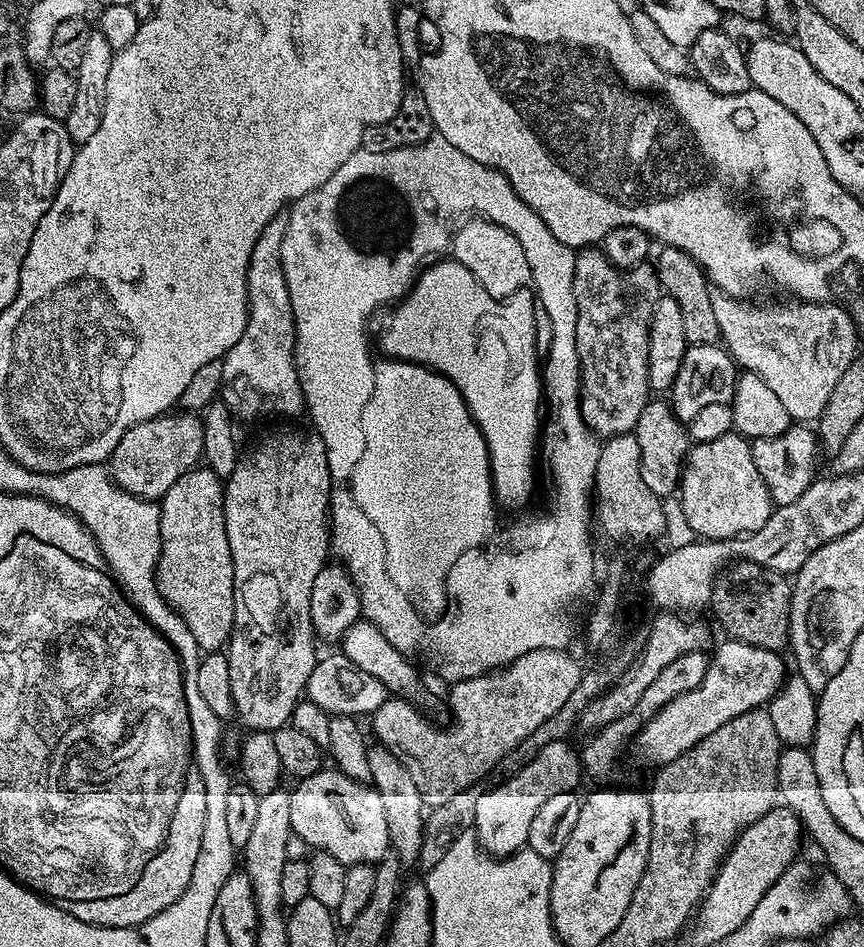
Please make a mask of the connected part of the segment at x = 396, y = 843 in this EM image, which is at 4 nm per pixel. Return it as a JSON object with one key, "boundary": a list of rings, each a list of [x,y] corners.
{"boundary":[[[379,746],[369,747],[371,783],[376,793],[382,798],[382,806],[386,813],[388,842],[405,865],[415,865],[420,859],[420,847],[424,841],[424,821],[426,819],[426,802],[418,794],[418,786],[414,786],[414,778],[410,778],[410,770],[394,758],[388,750]]]}

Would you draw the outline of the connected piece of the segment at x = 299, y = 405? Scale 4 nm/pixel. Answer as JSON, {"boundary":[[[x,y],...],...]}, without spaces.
{"boundary":[[[287,215],[275,216],[258,234],[248,263],[248,317],[242,338],[230,346],[220,365],[219,399],[240,420],[263,416],[296,416],[305,411],[302,386],[296,369],[296,319],[282,270],[282,242],[286,238]]]}

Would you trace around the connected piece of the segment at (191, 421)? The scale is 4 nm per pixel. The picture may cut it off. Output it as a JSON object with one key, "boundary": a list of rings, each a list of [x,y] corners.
{"boundary":[[[176,410],[171,414],[156,416],[153,420],[138,422],[138,426],[130,426],[130,430],[122,434],[118,446],[114,446],[110,457],[112,481],[138,498],[159,501],[166,490],[170,490],[170,486],[182,478],[182,474],[192,471],[201,463],[203,436],[201,417],[188,410]]]}

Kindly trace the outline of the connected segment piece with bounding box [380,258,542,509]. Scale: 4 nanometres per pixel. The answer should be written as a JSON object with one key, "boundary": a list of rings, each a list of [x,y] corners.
{"boundary":[[[440,258],[435,262],[429,263],[417,275],[415,284],[408,289],[403,299],[392,310],[392,317],[389,318],[388,325],[385,326],[384,333],[380,336],[380,348],[384,351],[381,353],[393,360],[405,360],[407,364],[420,364],[423,368],[428,368],[431,372],[437,372],[438,375],[446,377],[454,385],[458,390],[458,394],[462,394],[462,398],[468,407],[468,413],[471,414],[474,422],[480,428],[482,438],[488,447],[488,457],[490,458],[490,466],[492,467],[492,491],[497,505],[501,509],[522,507],[531,498],[532,491],[536,488],[538,433],[542,428],[542,364],[539,359],[536,361],[536,312],[538,316],[538,304],[534,299],[533,293],[528,290],[521,290],[506,300],[497,300],[496,297],[490,295],[477,282],[474,274],[470,274],[470,270],[466,270],[466,266],[462,266],[457,260],[451,258]]]}

